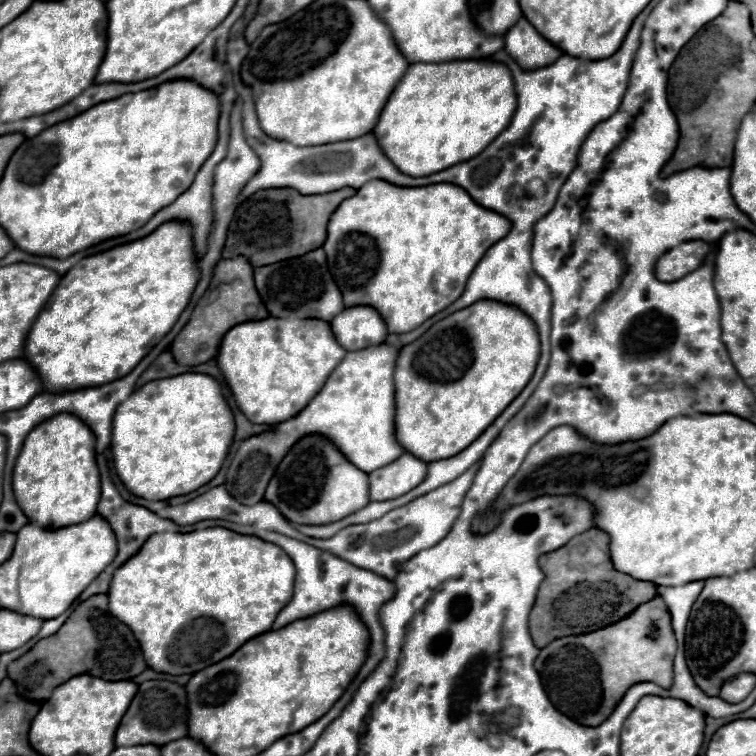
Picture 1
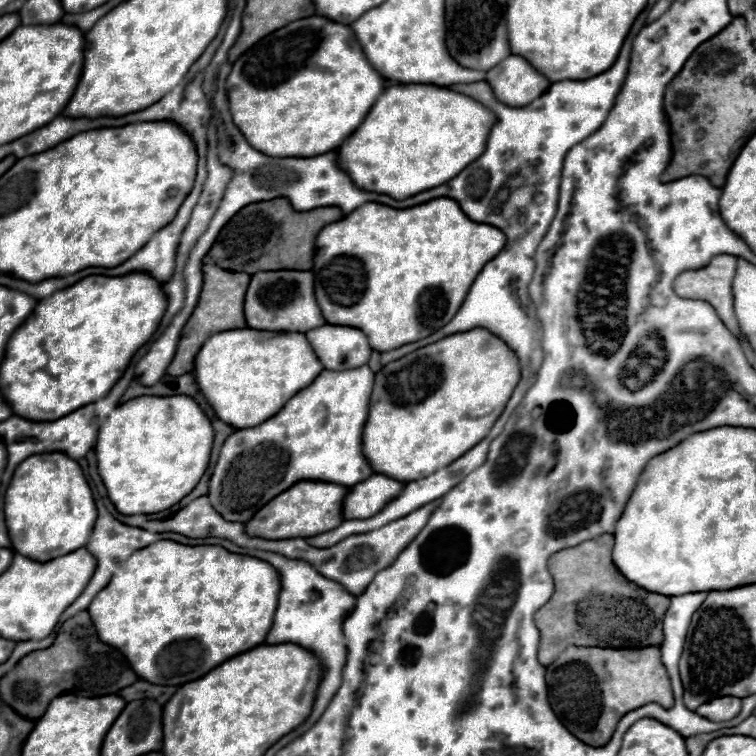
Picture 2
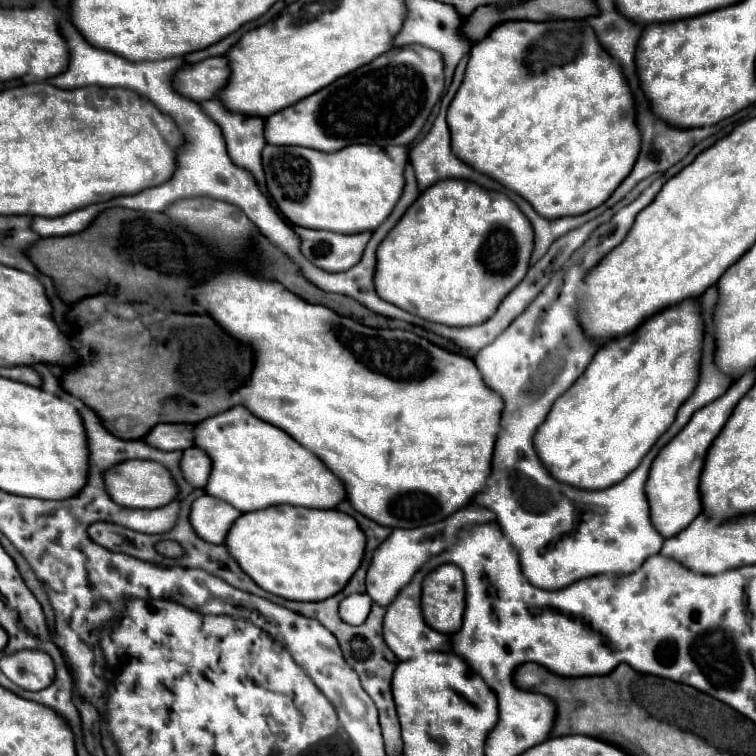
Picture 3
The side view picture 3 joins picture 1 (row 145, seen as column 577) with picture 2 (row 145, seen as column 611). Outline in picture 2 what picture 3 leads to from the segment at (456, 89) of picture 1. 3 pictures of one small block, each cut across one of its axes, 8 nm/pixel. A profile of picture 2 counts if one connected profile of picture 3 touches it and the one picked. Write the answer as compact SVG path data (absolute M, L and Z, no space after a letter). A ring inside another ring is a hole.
M436 84L392 86L378 98L378 104L374 104L370 114L366 114L362 128L358 128L358 132L354 132L354 136L350 136L350 140L338 148L340 164L356 186L404 200L422 190L444 184L462 172L474 158L478 158L486 150L486 140L494 120L494 112L484 104L450 88Z

